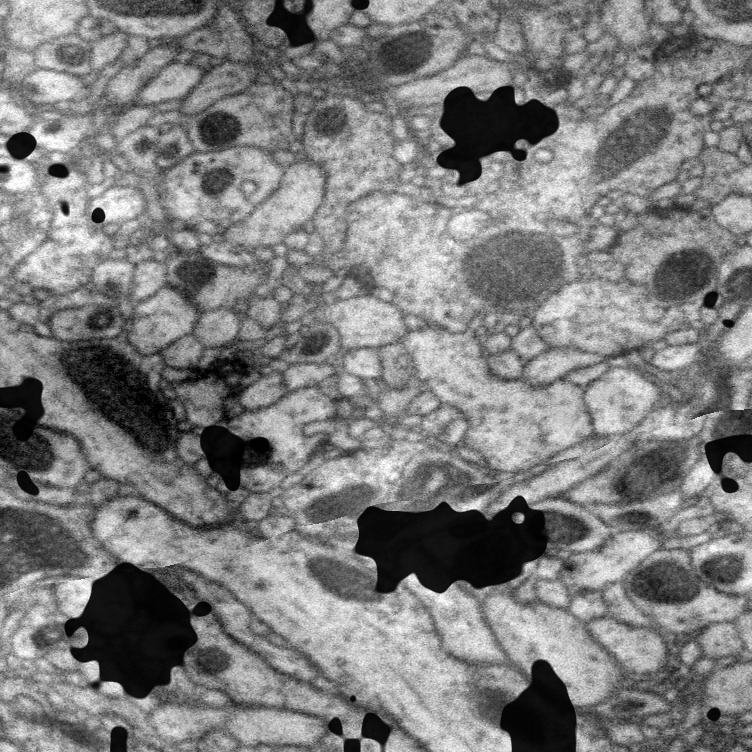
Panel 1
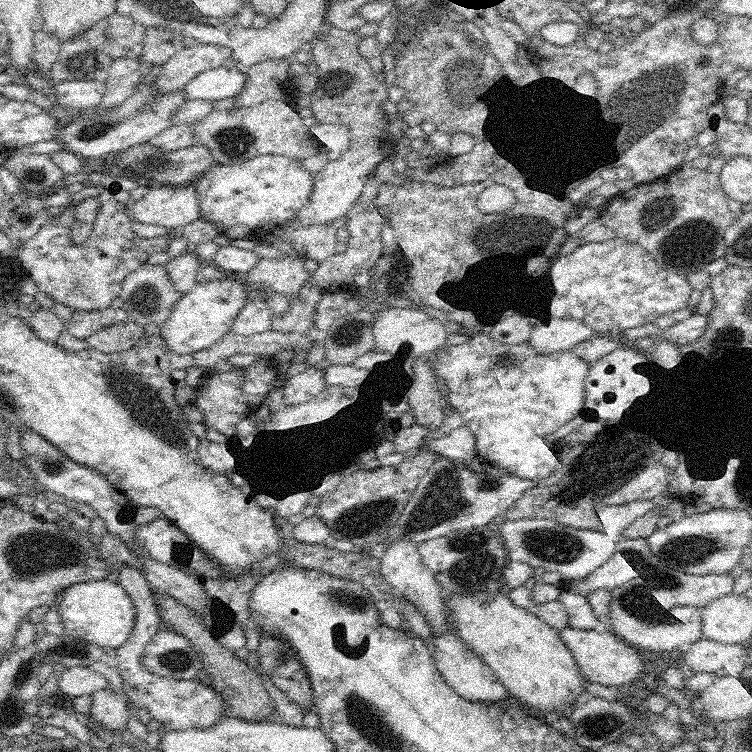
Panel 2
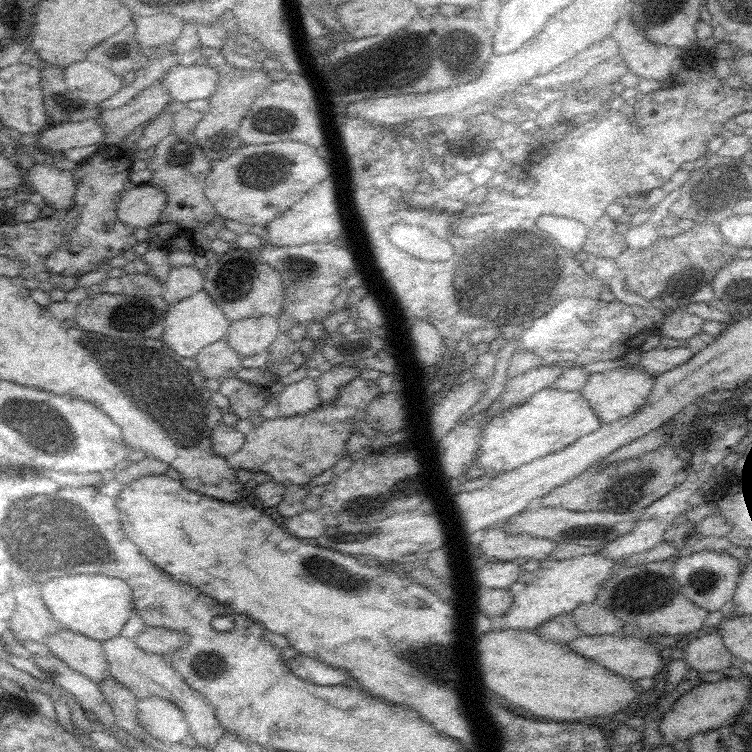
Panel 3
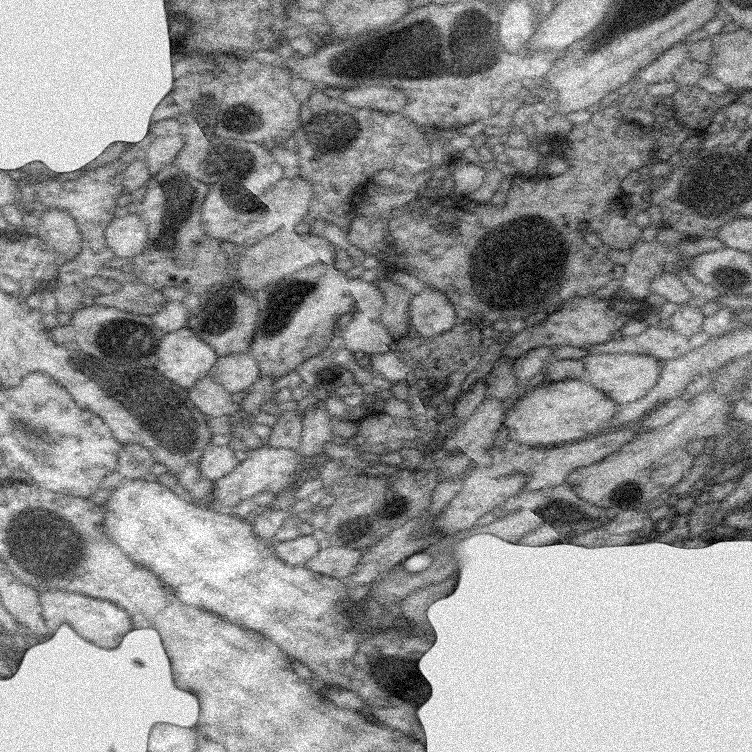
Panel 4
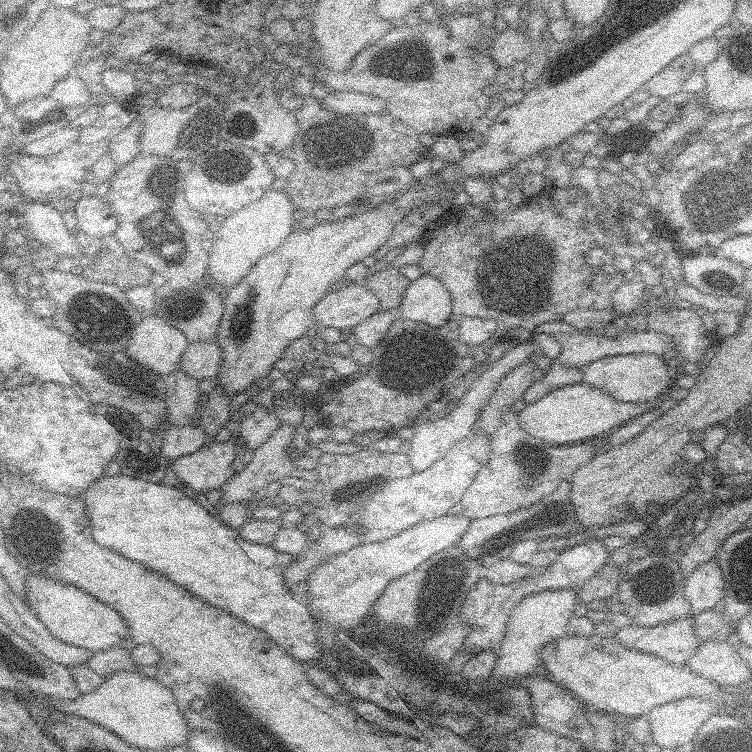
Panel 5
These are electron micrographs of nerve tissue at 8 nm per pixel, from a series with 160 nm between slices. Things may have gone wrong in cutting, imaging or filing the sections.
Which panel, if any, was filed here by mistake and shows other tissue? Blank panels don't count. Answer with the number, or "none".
none

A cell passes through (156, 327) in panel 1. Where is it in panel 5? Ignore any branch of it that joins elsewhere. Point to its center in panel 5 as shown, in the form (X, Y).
(156, 346)

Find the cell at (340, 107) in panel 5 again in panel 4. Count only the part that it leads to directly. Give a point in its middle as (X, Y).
(382, 99)

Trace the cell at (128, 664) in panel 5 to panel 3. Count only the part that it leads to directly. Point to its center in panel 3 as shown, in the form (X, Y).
(146, 674)

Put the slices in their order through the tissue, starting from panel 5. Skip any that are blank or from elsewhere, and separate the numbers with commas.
5, 4, 3, 1, 2

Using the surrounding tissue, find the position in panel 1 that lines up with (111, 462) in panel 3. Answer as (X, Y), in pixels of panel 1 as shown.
(80, 470)

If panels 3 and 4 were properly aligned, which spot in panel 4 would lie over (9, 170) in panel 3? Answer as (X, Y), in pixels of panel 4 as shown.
(8, 187)

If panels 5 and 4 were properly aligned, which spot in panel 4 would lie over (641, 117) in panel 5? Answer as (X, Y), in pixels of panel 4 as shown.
(642, 118)

